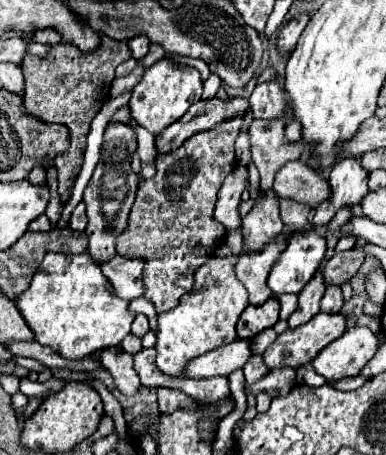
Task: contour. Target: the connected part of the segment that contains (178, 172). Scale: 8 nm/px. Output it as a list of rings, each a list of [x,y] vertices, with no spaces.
[[[238,116],[231,122],[224,122],[216,128],[194,134],[184,142],[180,150],[174,150],[172,154],[160,154],[154,162],[158,168],[156,176],[150,180],[142,180],[138,186],[136,200],[128,216],[128,226],[116,240],[116,252],[128,258],[144,260],[144,286],[146,286],[144,296],[156,306],[156,312],[172,310],[178,306],[180,298],[192,290],[194,272],[214,254],[214,250],[226,238],[224,226],[220,226],[220,222],[214,220],[214,206],[224,178],[236,166],[234,142],[240,134],[242,122],[243,116]]]

